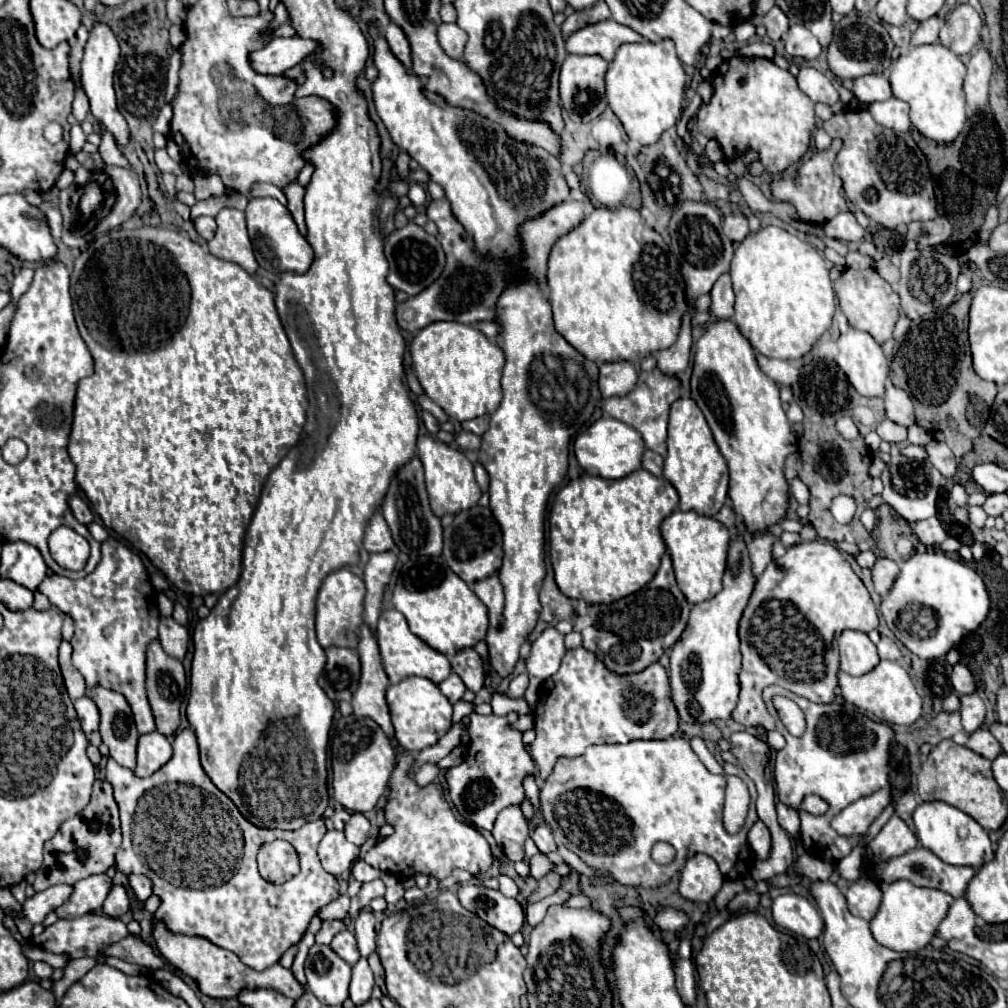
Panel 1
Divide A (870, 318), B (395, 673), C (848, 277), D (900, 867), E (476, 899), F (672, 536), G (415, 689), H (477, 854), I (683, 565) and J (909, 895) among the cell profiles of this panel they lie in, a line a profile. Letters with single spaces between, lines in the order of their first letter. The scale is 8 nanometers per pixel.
A C
B
D
E
F I
G
H
J

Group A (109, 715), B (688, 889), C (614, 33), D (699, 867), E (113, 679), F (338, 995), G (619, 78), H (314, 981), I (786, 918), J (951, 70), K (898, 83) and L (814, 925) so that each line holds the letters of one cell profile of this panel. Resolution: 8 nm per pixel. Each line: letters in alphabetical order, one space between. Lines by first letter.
A
B D
C
E
F H
G
I L
J K

